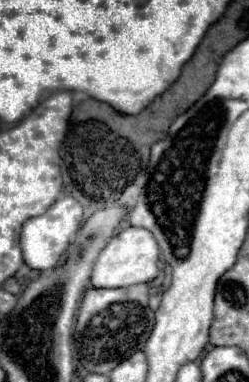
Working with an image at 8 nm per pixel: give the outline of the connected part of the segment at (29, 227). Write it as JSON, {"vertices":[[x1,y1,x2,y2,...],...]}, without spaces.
{"vertices":[[63,195,55,201,55,205,41,217,27,219,21,231,21,249,23,249,23,259,31,269,45,271,53,269,61,257,61,253,69,247,69,243,75,239,77,231,83,225,83,207,77,199]]}

